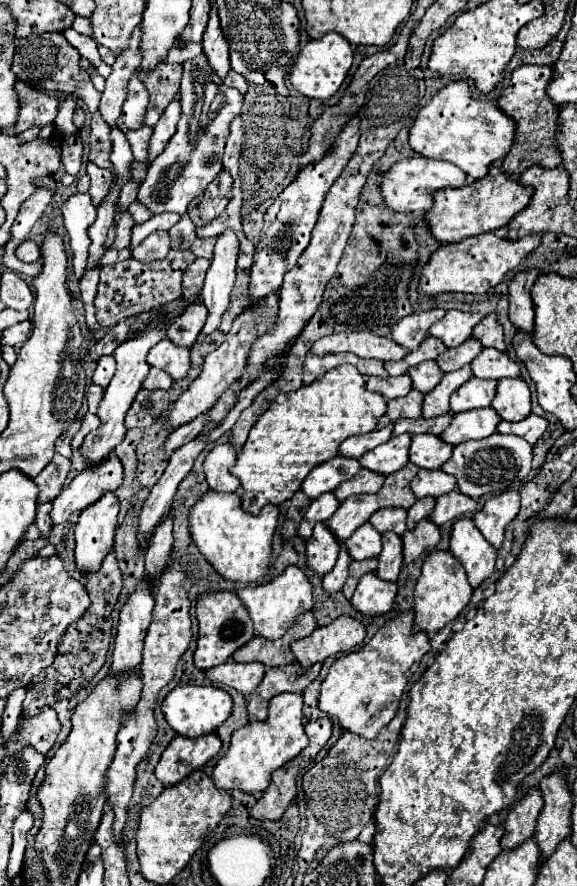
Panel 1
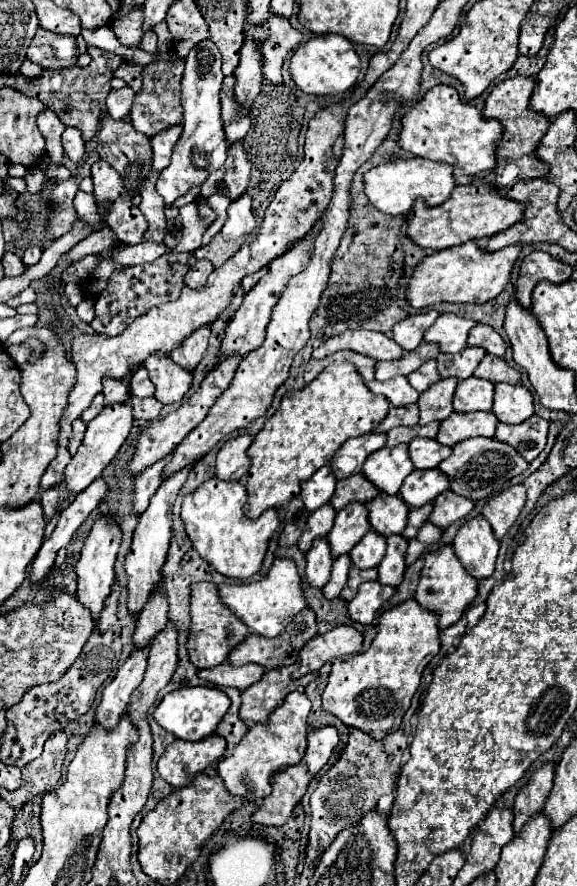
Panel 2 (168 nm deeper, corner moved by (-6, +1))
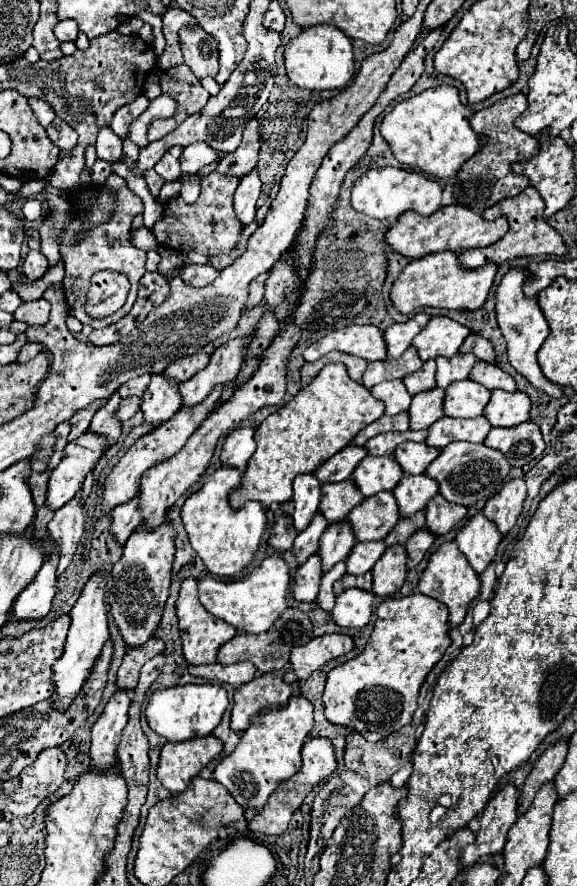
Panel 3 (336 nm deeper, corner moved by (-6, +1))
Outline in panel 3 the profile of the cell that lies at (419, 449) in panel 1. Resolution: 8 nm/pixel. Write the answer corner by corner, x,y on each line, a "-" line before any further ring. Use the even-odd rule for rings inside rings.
403,443
395,449
395,459
403,467
407,475
421,475
425,469
439,457
437,447
429,447
427,443

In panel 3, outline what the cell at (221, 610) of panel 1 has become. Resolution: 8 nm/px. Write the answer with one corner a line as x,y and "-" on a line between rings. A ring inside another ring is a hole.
189,577
181,583
181,591
179,591
179,599
177,599
177,617
179,617
179,629
181,629
181,641
183,641
183,655
189,665
215,663
219,647
237,635
237,631
231,625
213,617
201,605
199,591
197,591
197,579
193,579
193,577

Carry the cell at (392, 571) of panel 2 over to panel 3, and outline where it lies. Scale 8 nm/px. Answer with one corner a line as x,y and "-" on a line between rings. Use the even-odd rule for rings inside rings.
391,545
373,567
373,593
383,597
401,589
407,575
407,553
403,545

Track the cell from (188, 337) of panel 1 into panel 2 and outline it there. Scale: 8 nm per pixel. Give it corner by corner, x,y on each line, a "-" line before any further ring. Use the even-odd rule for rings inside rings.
201,327
195,333
191,333
191,337
187,337
183,345
171,353
171,361
175,361
179,367
187,371
195,371
207,345
209,345
209,327

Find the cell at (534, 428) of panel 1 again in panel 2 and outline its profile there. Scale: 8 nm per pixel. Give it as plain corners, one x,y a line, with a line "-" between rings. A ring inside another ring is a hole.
533,415
519,425
505,425
499,423
495,431
495,439
501,443
511,445
525,457
525,461
533,461
545,447
547,441
547,421

